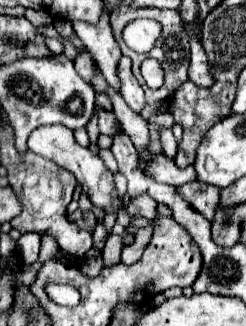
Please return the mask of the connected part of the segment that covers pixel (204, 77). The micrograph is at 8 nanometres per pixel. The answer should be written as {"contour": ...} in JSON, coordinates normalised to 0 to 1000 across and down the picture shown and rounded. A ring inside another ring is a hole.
{"contour":[[[756,80],[756,92],[764,92],[764,110],[772,110],[772,160],[780,160],[772,209],[764,209],[764,245],[780,245],[813,270],[854,270],[870,258],[870,245],[862,245],[862,227],[846,221],[837,160],[764,80]]]}

